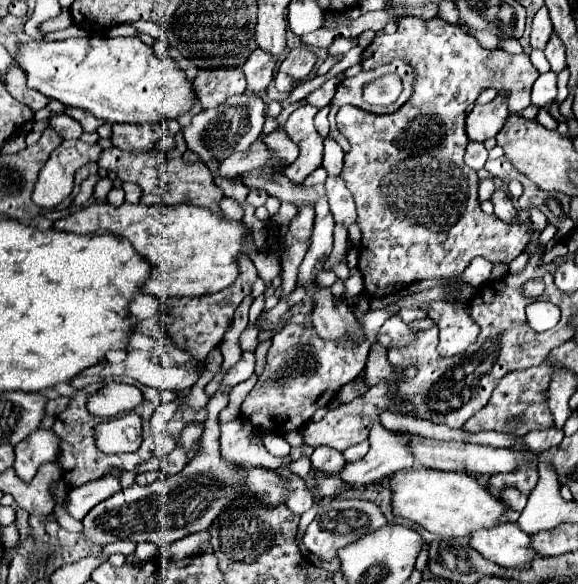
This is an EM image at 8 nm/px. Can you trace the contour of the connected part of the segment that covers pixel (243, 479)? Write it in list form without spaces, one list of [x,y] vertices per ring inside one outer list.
[[[221,386],[207,404],[209,418],[205,424],[205,432],[201,438],[201,452],[189,462],[179,474],[167,480],[155,480],[149,486],[129,486],[119,490],[105,502],[97,504],[83,518],[83,536],[95,544],[111,544],[117,540],[133,540],[133,542],[157,542],[159,546],[167,546],[183,536],[207,530],[211,522],[229,506],[237,490],[251,490],[251,494],[265,502],[269,508],[287,502],[289,490],[287,482],[281,480],[273,470],[263,468],[245,468],[237,470],[231,464],[225,464],[219,454],[219,424],[217,414],[229,404],[231,386]]]

